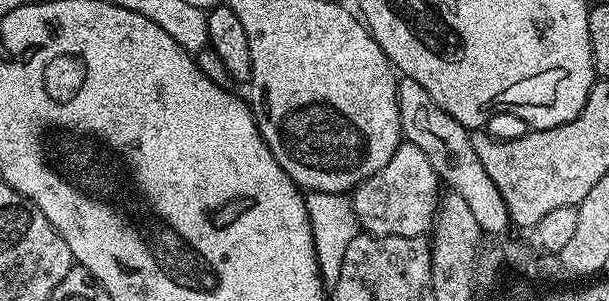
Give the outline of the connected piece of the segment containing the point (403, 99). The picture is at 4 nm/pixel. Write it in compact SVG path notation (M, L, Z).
M404 77L397 84L396 102L403 140L423 151L426 159L430 159L430 167L434 167L441 182L451 192L462 195L462 199L470 206L474 219L478 219L481 234L507 234L510 229L508 208L494 179L486 175L482 161L478 159L478 155L474 155L472 133L466 127L462 127L458 119L446 115L446 111L442 111L442 107L438 107L438 103L430 99L430 91L426 91L422 83L414 83L414 79Z

